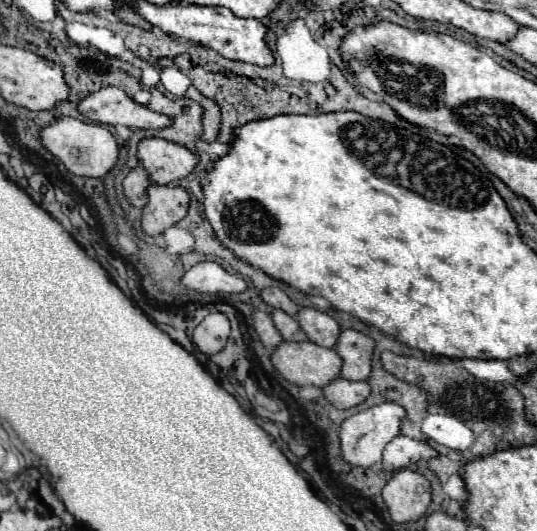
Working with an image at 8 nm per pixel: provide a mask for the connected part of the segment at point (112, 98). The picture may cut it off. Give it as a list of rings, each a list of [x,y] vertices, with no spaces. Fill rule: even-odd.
[[[101,88],[77,104],[77,110],[99,124],[127,126],[127,128],[159,128],[167,126],[163,114],[155,114],[129,98],[121,88]]]

